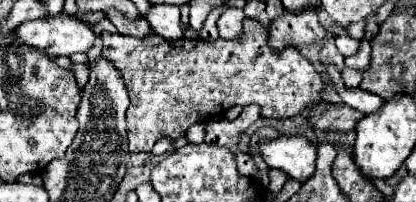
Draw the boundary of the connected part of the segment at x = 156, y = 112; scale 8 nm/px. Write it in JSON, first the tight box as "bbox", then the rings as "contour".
{"bbox":[102,19,326,153],"contour":[[[244,19],[244,33],[234,41],[178,39],[178,41],[164,41],[158,47],[148,47],[142,43],[142,39],[112,35],[112,33],[102,33],[102,41],[104,41],[102,57],[116,63],[130,93],[126,127],[128,127],[128,147],[132,153],[140,153],[140,151],[148,153],[158,139],[182,137],[190,125],[200,121],[210,121],[212,117],[222,115],[234,105],[246,107],[254,103],[260,107],[260,117],[286,119],[300,115],[308,107],[324,103],[322,93],[326,89],[326,83],[322,81],[322,75],[316,73],[310,61],[306,61],[294,47],[288,47],[282,53],[272,51],[268,45],[268,27],[264,27],[256,19]]]}

